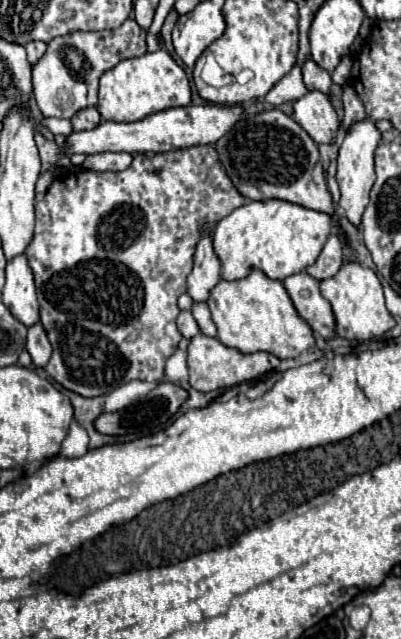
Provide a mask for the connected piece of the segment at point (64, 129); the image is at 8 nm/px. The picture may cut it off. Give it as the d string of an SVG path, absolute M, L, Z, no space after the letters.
M47 118L47 120L45 120L45 124L47 124L47 128L49 128L55 136L59 136L59 134L69 136L69 134L73 132L73 128L71 128L71 122L69 122L69 120L61 120L61 118Z

